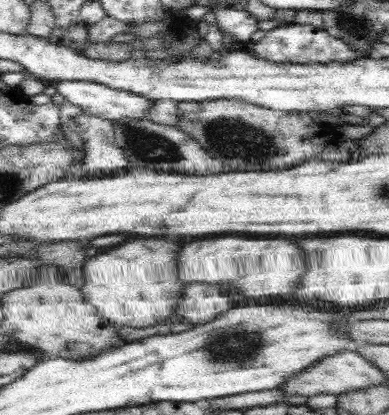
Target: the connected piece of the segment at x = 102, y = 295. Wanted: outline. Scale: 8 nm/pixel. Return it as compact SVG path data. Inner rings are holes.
M134 240L86 257L82 266L84 284L79 288L85 303L116 330L123 326L148 328L165 322L185 287L178 279L176 258L180 248L181 244L168 240Z

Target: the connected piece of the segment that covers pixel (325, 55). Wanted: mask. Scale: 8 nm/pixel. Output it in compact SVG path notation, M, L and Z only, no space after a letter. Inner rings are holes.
M280 25L265 32L264 38L254 43L254 54L258 57L278 64L287 62L292 64L318 64L357 60L358 57L370 57L370 54L357 54L352 47L346 46L341 39L330 36L324 29L318 30L312 25Z

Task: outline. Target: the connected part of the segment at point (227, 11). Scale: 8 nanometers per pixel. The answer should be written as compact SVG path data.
M218 6L213 12L218 30L223 36L233 38L235 42L249 42L258 30L258 19L251 13L236 7Z

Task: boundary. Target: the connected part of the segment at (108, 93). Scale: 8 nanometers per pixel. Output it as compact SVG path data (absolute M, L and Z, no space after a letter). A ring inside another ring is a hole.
M57 82L53 84L55 92L64 100L100 118L109 121L120 117L143 117L153 100L146 100L141 96L129 92L116 92L107 86L95 82Z

